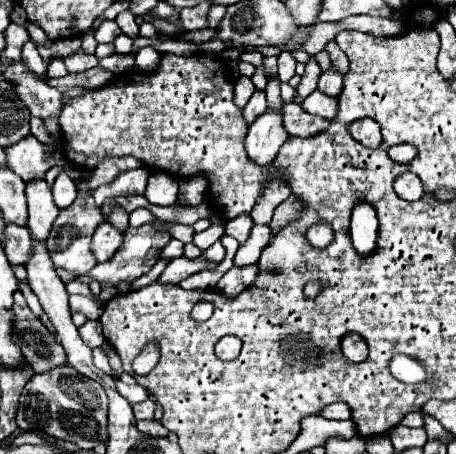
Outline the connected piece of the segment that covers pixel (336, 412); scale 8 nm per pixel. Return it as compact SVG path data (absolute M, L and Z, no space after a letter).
M331 403L321 411L321 415L327 419L351 419L351 411L345 403Z

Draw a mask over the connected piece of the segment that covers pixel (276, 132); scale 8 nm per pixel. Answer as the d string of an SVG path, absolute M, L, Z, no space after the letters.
M267 111L263 113L263 117L257 117L257 121L249 125L245 151L255 165L263 167L275 159L277 151L285 141L287 141L287 133L283 133L279 111Z

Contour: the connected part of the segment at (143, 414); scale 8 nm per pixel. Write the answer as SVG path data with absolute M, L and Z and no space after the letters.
M151 399L143 401L143 403L133 403L133 413L135 419L153 419L153 411L155 411L155 403Z

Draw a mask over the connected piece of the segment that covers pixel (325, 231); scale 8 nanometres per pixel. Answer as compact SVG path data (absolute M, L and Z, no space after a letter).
M317 225L307 231L307 239L315 247L327 247L333 241L333 231L329 225Z

